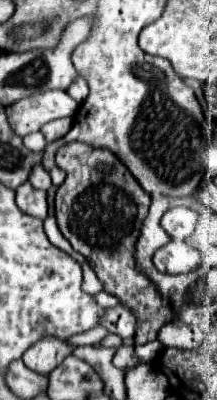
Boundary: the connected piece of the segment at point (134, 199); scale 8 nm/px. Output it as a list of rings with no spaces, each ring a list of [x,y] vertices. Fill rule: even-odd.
[[[69,142],[57,150],[55,160],[57,160],[57,166],[67,172],[65,182],[57,188],[57,194],[55,194],[55,216],[57,216],[61,234],[69,240],[73,250],[79,252],[91,264],[91,268],[95,270],[97,278],[103,284],[103,290],[107,294],[113,294],[121,302],[121,306],[129,308],[135,314],[137,318],[135,336],[133,336],[135,344],[151,342],[151,338],[155,338],[159,328],[175,318],[175,312],[171,310],[169,302],[157,294],[155,286],[151,286],[151,282],[137,270],[135,258],[133,258],[133,248],[141,232],[141,222],[145,220],[151,204],[149,194],[139,186],[139,182],[133,178],[127,166],[107,148],[95,148],[83,142]]]

